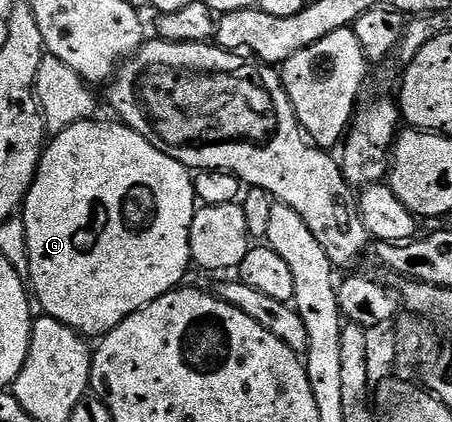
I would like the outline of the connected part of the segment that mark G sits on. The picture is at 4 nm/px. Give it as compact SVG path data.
M95 118L82 123L70 125L70 129L55 132L50 142L45 146L44 154L40 156L40 164L36 166L36 176L30 185L27 197L24 198L22 218L26 225L26 245L28 246L28 273L30 291L43 314L62 321L70 329L85 337L103 337L109 335L114 327L126 317L138 313L146 305L150 305L158 297L165 295L185 282L184 274L192 263L190 253L190 225L198 210L196 184L194 175L189 168L184 167L174 157L162 153L146 137L142 137L134 129L124 126L119 121L113 123L96 123Z

